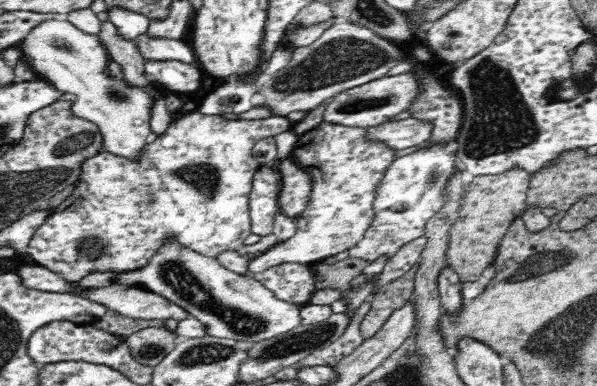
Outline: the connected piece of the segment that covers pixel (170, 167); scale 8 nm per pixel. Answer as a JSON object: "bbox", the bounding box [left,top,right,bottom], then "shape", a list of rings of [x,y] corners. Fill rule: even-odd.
{"bbox":[26,110,294,284],"shape":[[[196,110],[194,114],[173,120],[152,143],[144,146],[135,161],[100,150],[81,162],[81,172],[72,194],[36,230],[26,252],[35,264],[77,284],[81,278],[94,272],[124,273],[145,268],[168,237],[174,237],[173,240],[191,248],[194,253],[212,259],[239,249],[253,234],[249,197],[252,178],[261,164],[252,154],[252,148],[258,140],[274,137],[292,127],[294,124],[285,116],[273,115],[256,120],[227,119],[223,115],[205,115]],[[90,237],[103,246],[104,254],[100,258],[89,258],[78,247],[82,240]]]}

